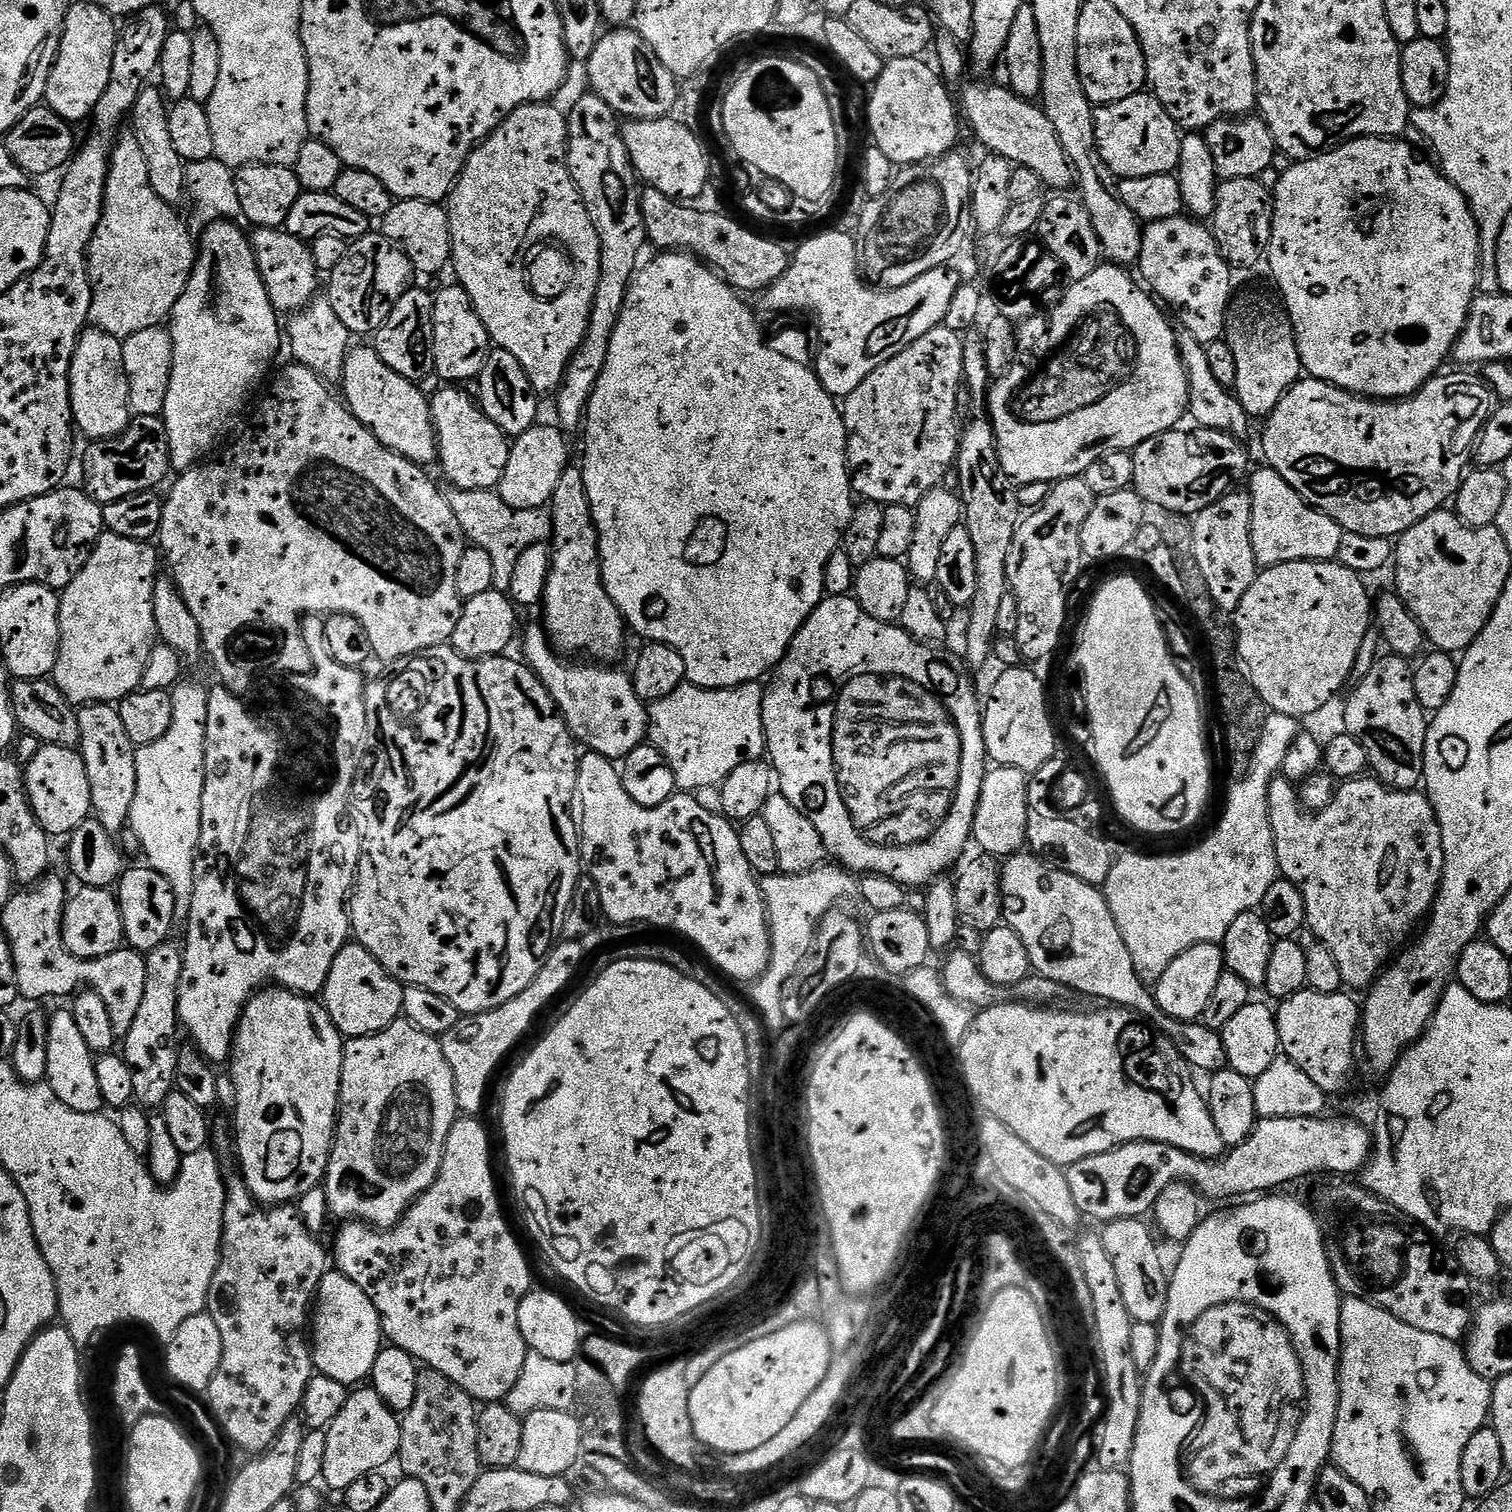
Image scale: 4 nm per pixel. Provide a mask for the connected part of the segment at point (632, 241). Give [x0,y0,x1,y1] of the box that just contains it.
[554,95,646,434]

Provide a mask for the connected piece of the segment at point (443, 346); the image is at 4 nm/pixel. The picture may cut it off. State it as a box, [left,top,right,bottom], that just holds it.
[432,286,494,382]

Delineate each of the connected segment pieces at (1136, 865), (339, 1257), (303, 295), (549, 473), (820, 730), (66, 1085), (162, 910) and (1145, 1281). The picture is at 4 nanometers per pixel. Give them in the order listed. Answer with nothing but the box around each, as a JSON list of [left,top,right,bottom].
[[1102,712,1302,982],[334,1118,534,1404],[250,228,318,314],[498,422,570,510],[762,595,986,889],[46,1011,105,1114],[118,866,178,954],[1099,1218,1170,1325]]

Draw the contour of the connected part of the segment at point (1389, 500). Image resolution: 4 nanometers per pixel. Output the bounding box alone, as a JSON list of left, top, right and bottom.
[1263,374,1494,538]

